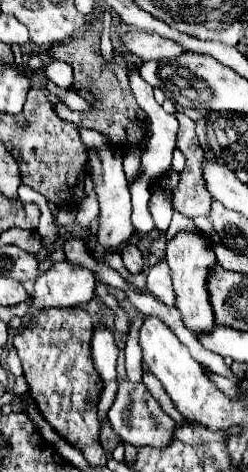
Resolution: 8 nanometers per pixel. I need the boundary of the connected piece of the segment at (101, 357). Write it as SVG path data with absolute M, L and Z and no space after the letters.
M105 323L93 327L91 357L93 357L93 365L99 371L103 381L115 379L115 365L117 365L117 357L119 357L119 347L115 345L113 331L109 331Z

